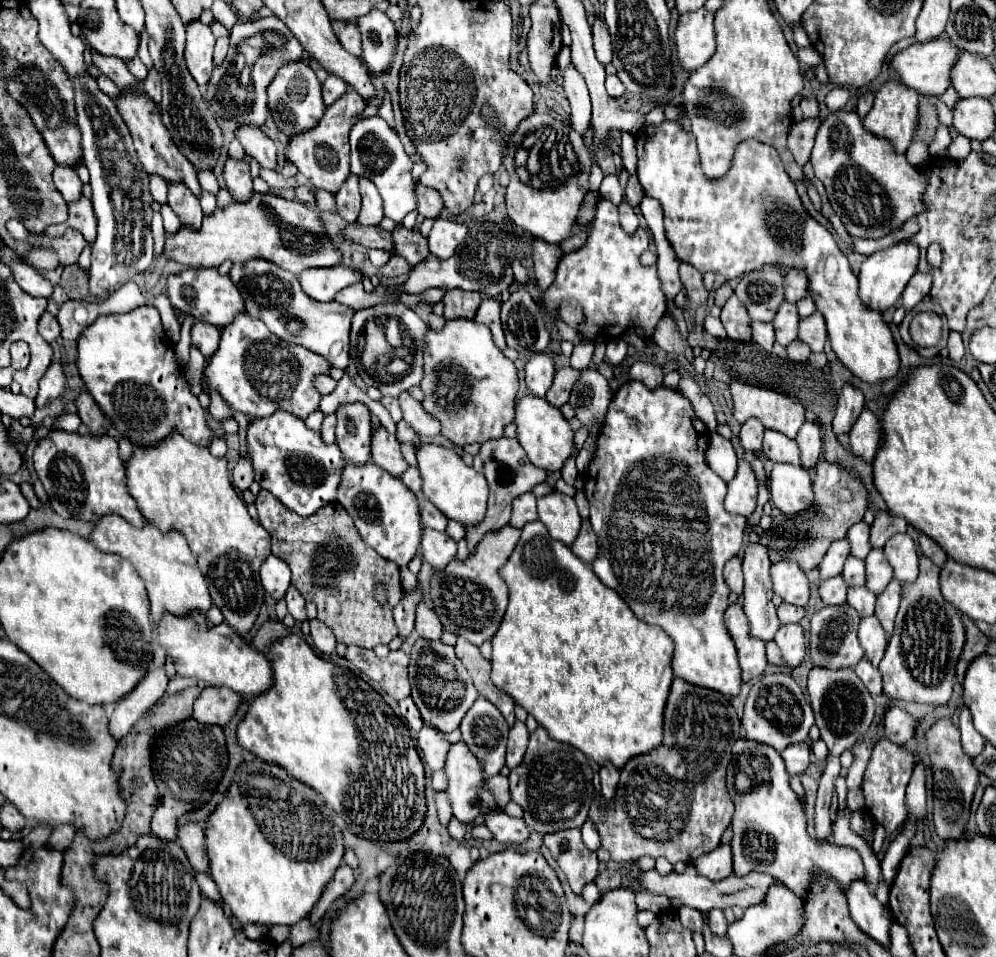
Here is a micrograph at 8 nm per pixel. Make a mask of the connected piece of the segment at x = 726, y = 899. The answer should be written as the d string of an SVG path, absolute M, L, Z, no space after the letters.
M688 865L686 871L680 873L680 875L678 875L676 871L668 873L668 875L660 875L656 869L644 871L644 891L652 893L652 895L666 895L668 899L680 899L682 905L688 905L688 907L698 909L698 911L702 911L702 913L704 913L704 911L710 911L710 909L714 909L714 907L718 907L718 909L726 909L726 907L734 907L734 905L738 905L738 907L742 907L742 909L744 909L744 907L750 907L752 903L758 903L758 901L764 899L766 889L768 889L774 881L776 881L776 879L774 879L772 875L756 873L756 871L748 873L748 875L742 877L742 879L730 875L730 877L726 877L726 879L722 879L722 881L710 881L710 879L698 875L696 869L694 869L694 865Z

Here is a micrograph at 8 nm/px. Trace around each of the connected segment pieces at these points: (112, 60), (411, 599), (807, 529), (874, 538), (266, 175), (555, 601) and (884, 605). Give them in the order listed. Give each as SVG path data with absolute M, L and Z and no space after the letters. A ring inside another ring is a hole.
M92 51L92 65L100 69L100 73L104 73L106 77L110 77L120 89L126 89L126 87L134 87L138 85L140 81L132 77L132 73L128 71L126 63L118 57L104 57L96 51Z
M412 593L412 595L404 595L402 601L394 607L394 621L396 621L396 627L398 627L398 637L400 639L408 639L412 629L414 629L414 611L416 611L416 605L422 601L422 593Z
M824 459L816 463L816 479L812 491L814 491L814 507L808 507L798 515L774 515L772 527L762 535L762 543L768 547L772 563L792 559L800 565L804 573L818 567L830 543L844 539L848 529L858 521L862 521L868 509L868 493L858 481L858 477ZM844 493L848 499L842 499Z
M882 511L876 513L876 519L870 527L870 545L874 549L882 549L884 543L896 535L896 533L904 533L906 531L906 521L900 519L900 517L892 517L892 515L886 515Z
M260 168L260 177L262 177L270 187L272 188L292 188L297 187L295 178L285 178L281 174L276 173L273 170Z
M530 521L530 523L526 523L526 527L522 527L520 541L518 541L514 553L510 555L508 563L502 567L500 575L508 585L508 609L506 609L506 615L504 615L498 631L492 637L492 681L494 681L494 685L500 687L502 691L506 691L530 715L534 715L536 721L548 729L552 739L566 741L566 743L574 745L584 755L592 757L598 765L612 761L620 769L620 767L624 767L624 763L630 757L656 749L662 743L662 711L666 705L670 683L674 679L672 667L670 667L672 651L674 651L672 639L660 627L654 627L654 625L640 621L630 611L630 607L626 607L626 603L620 599L618 593L614 593L604 583L600 583L600 579L594 575L590 563L582 563L582 559L574 557L574 553L566 545L554 541L548 535L546 525L540 521Z
M892 579L886 587L886 591L882 595L878 595L876 601L876 619L882 623L884 631L886 631L886 639L890 641L892 629L894 629L894 619L900 607L900 581Z

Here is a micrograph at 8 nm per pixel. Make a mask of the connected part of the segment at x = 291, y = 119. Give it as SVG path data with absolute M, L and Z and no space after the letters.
M300 59L300 61L292 61L292 63L280 67L280 71L276 73L276 77L272 79L272 83L268 87L268 107L270 107L276 127L280 131L284 131L288 137L292 137L304 129L312 129L314 123L320 121L326 105L320 95L320 81L316 79L314 71L306 65L306 61Z

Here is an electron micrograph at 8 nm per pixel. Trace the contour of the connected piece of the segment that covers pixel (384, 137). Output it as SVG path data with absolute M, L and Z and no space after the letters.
M376 115L376 117L364 119L352 127L350 147L352 147L350 171L354 175L366 175L368 179L374 181L374 185L378 187L378 193L384 201L384 217L400 223L406 213L416 209L416 199L414 199L414 185L416 183L410 175L412 161L406 155L400 139L390 129L390 125Z

